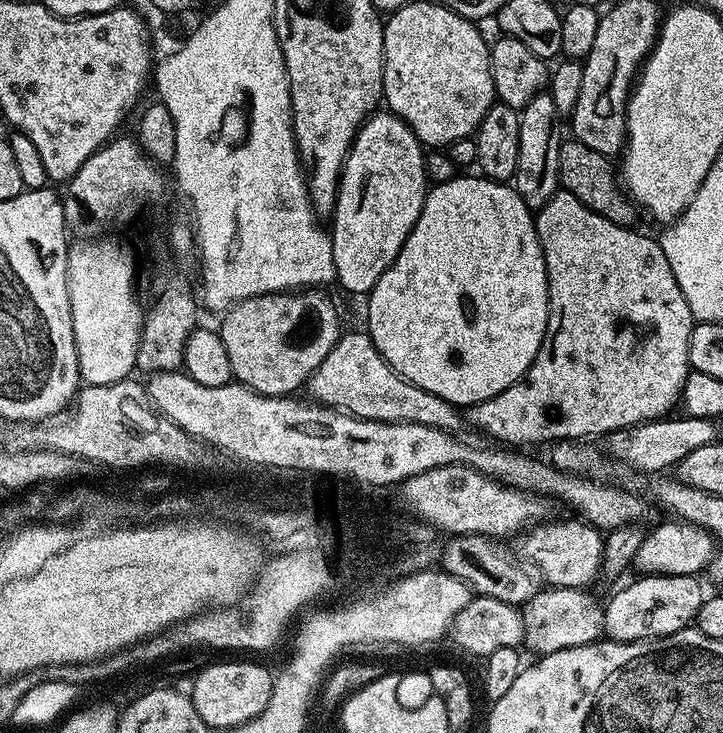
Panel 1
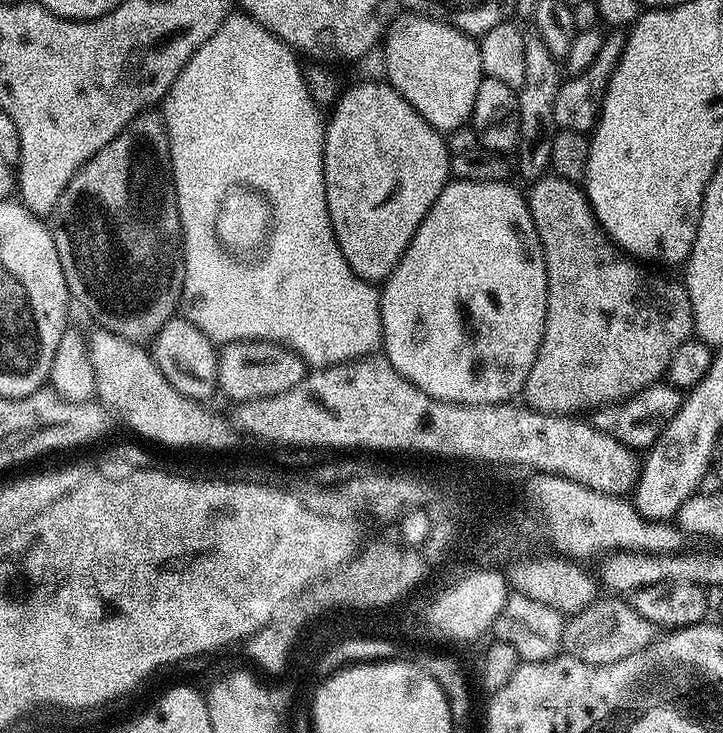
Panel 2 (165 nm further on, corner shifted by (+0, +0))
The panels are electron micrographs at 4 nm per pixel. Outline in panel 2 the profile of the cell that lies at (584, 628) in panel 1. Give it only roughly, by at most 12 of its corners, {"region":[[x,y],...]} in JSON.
{"region":[[624,598],[567,617],[563,651],[622,662],[658,629]]}

